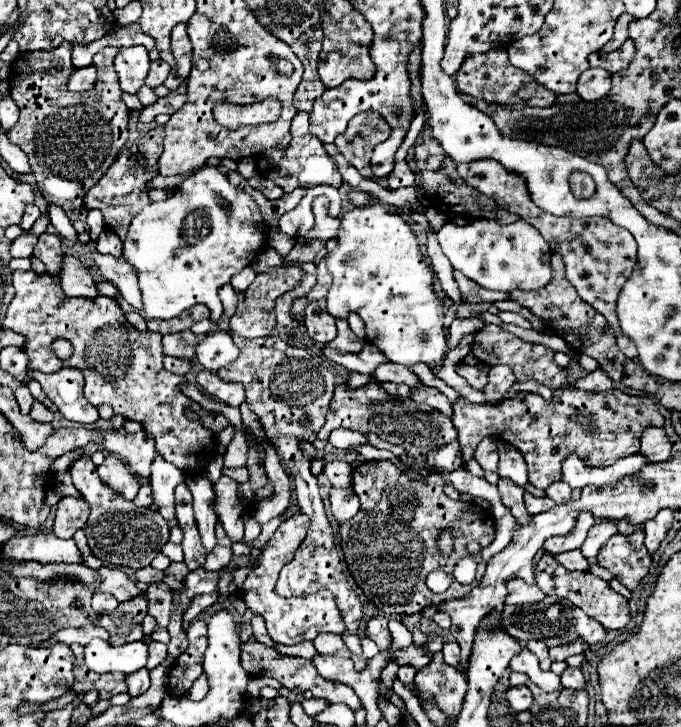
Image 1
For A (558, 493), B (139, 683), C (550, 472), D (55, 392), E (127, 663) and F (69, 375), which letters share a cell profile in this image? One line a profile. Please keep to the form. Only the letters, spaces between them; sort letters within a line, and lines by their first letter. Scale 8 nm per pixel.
A
B
C
D F
E

